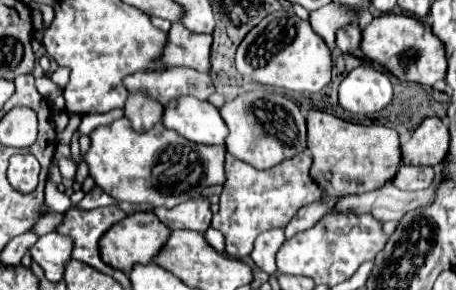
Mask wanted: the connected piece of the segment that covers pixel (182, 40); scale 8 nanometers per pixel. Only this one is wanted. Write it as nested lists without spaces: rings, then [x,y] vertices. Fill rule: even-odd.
[[[173,23],[169,29],[167,51],[163,53],[163,61],[169,65],[193,67],[197,71],[209,71],[209,55],[211,55],[211,35],[197,35],[187,31],[181,23]]]

